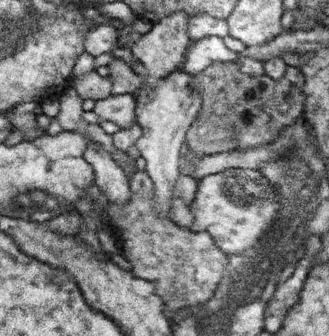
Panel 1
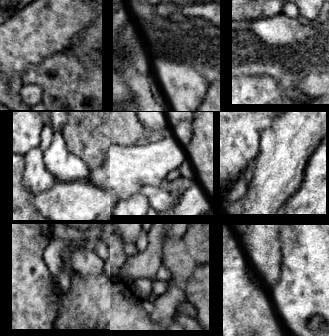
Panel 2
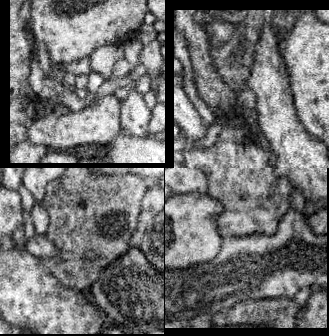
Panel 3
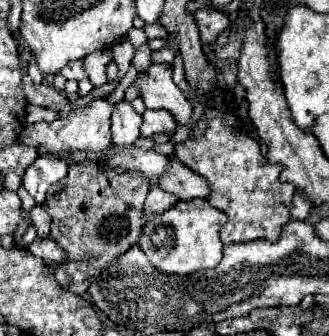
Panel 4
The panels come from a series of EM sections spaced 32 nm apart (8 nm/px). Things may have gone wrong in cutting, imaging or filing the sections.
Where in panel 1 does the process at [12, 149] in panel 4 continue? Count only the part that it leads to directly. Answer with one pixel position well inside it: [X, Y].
[201, 26]

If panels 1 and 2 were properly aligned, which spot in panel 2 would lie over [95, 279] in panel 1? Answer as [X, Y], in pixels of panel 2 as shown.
[274, 189]

